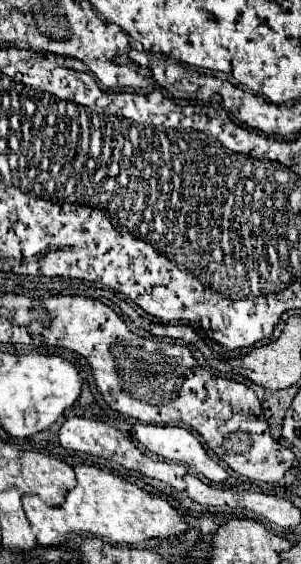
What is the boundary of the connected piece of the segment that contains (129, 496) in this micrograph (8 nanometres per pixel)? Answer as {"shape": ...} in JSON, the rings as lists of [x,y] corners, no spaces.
{"shape":[[[78,464],[74,468],[76,468],[78,484],[74,490],[70,490],[70,494],[66,495],[64,504],[50,506],[44,504],[36,494],[22,496],[24,512],[32,524],[32,530],[36,532],[38,544],[56,546],[56,544],[64,544],[64,540],[72,540],[74,534],[90,532],[90,536],[110,540],[112,544],[134,546],[146,542],[148,538],[156,538],[156,540],[176,538],[180,532],[188,528],[182,516],[156,494],[148,494],[136,484],[130,484],[98,466]]]}

